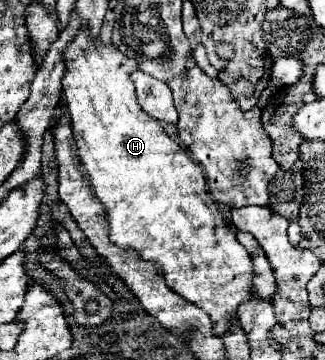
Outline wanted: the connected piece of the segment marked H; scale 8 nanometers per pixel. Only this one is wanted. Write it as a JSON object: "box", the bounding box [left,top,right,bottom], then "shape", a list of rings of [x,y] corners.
{"box":[61,22,253,336],"shape":[[[87,22],[63,50],[65,76],[61,80],[65,104],[71,116],[73,136],[79,148],[83,170],[89,176],[89,184],[107,208],[107,222],[111,226],[111,242],[121,248],[133,248],[147,262],[157,262],[163,268],[167,286],[183,296],[187,302],[203,308],[213,322],[213,334],[221,336],[231,318],[237,314],[237,306],[253,296],[251,280],[253,266],[249,252],[237,242],[235,232],[229,228],[229,220],[219,210],[217,202],[207,192],[207,182],[203,170],[189,154],[161,130],[159,122],[149,118],[135,94],[135,86],[129,78],[139,66],[133,58],[121,54],[113,44],[87,38]]]}

